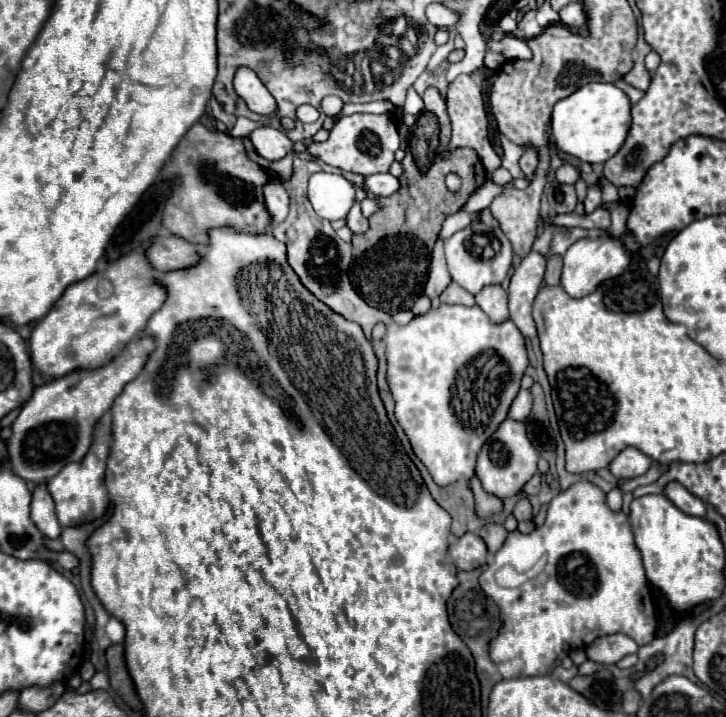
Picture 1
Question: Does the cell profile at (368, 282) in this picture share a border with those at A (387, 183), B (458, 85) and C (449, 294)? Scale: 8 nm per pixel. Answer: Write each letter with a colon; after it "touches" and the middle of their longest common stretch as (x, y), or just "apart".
A: touches (394, 193)
B: touches (460, 147)
C: apart

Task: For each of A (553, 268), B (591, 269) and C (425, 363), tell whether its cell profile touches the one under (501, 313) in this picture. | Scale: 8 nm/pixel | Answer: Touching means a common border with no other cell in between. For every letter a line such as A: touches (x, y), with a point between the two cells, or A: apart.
A: apart
B: apart
C: touches (487, 316)

